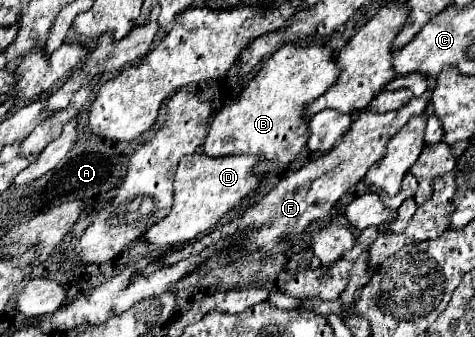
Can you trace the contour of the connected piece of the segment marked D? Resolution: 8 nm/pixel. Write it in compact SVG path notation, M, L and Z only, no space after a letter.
M205 153L185 155L175 173L175 197L173 207L167 217L155 223L143 239L147 243L171 247L179 243L189 243L195 237L209 233L215 223L233 207L241 205L259 185L259 177L251 173L253 165L257 163L257 155L243 155L243 157L207 157Z

